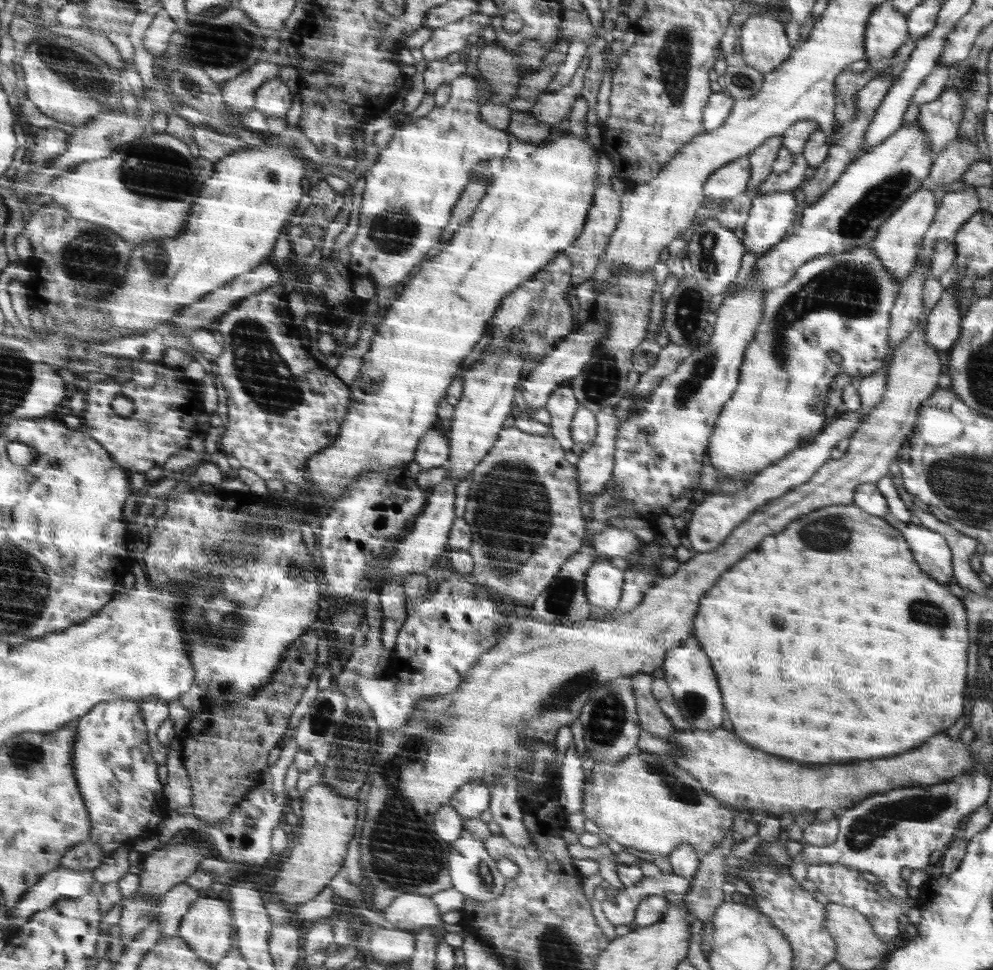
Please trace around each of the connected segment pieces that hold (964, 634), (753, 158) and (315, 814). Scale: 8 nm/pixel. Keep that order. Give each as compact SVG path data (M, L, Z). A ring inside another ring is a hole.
M836 504L809 512L810 516L794 519L786 532L766 536L762 548L750 552L742 564L734 564L726 576L718 579L712 590L701 600L701 610L694 620L692 638L697 640L702 651L710 658L718 681L722 680L722 696L726 696L728 720L732 720L734 732L746 740L752 748L784 756L798 762L844 762L844 760L866 760L880 756L894 756L912 750L926 742L930 736L950 728L958 716L964 714L964 688L966 684L966 654L968 654L968 630L964 602L953 596L950 586L942 587L937 580L922 574L912 558L906 540L880 516L870 514L854 504Z
M778 135L770 137L757 150L749 155L749 160L752 168L750 180L748 180L748 192L754 197L760 195L758 187L768 178L771 177L772 163L777 159L779 150L782 148L784 136Z
M324 782L311 786L301 800L302 823L299 839L292 843L284 860L278 864L278 877L274 882L272 897L282 905L296 908L318 896L332 878L341 870L348 842L354 836L356 810L359 802L336 792Z

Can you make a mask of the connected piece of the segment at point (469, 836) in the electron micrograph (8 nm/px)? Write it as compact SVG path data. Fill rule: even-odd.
M463 828L460 836L450 844L448 871L452 886L466 898L486 902L498 898L504 890L507 879L497 868L497 859L492 858L485 847L485 839Z

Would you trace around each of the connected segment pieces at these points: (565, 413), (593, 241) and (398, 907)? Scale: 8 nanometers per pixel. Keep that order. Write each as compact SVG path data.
M569 382L559 386L545 404L551 416L549 432L567 451L571 450L573 445L571 422L578 407L579 404Z
M600 151L598 153L598 162L598 184L596 191L594 191L594 203L589 211L585 228L581 232L581 236L573 242L572 246L566 248L564 252L570 258L570 261L573 262L572 282L574 286L586 282L593 276L596 265L599 264L598 260L605 254L610 237L621 220L621 196L615 193L611 183L613 176L616 175L614 165Z
M406 893L397 896L388 907L381 910L386 922L395 929L415 932L431 925L442 925L441 915L431 897Z

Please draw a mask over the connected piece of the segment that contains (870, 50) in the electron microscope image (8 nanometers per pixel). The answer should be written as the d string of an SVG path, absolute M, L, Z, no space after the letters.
M886 1L869 16L865 56L869 60L892 58L908 36L906 16L895 10L891 1Z

